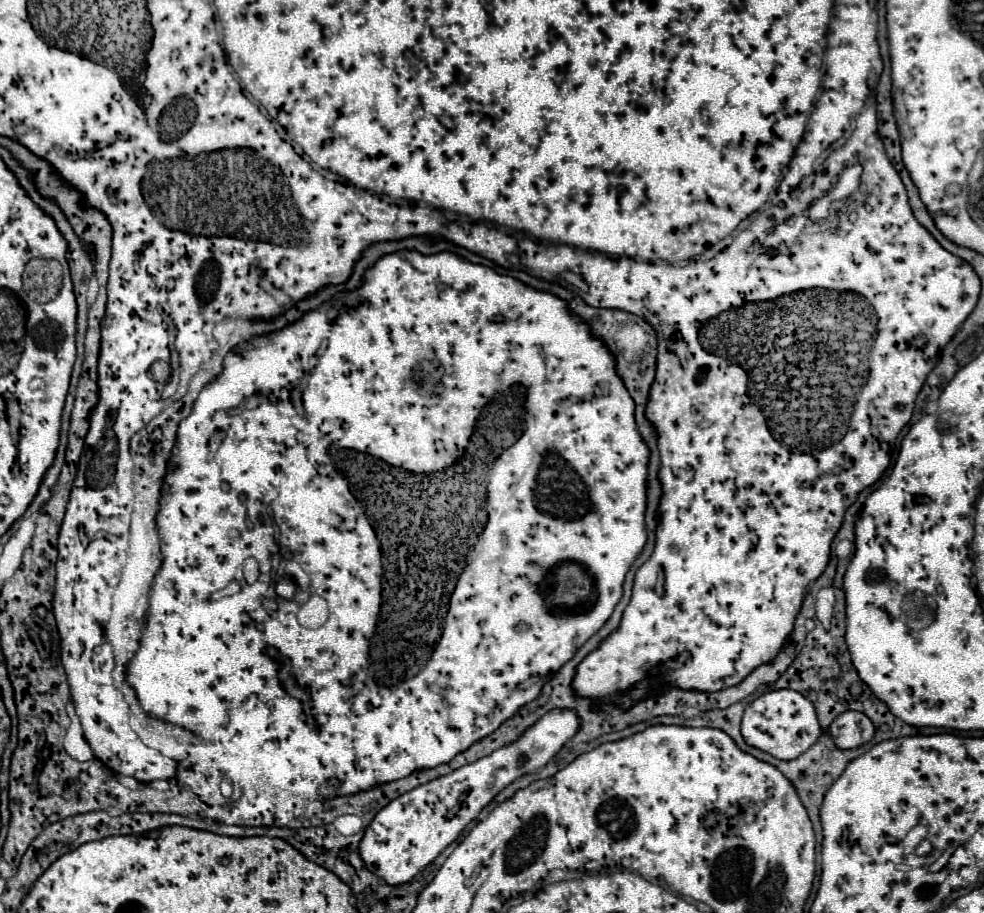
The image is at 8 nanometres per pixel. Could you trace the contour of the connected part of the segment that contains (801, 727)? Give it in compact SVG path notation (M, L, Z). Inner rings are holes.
M778 689L764 693L746 707L742 719L742 737L748 745L764 753L770 753L776 759L790 761L790 759L798 759L798 755L808 751L818 741L820 725L816 719L814 705L806 697L802 697L798 691L792 689Z

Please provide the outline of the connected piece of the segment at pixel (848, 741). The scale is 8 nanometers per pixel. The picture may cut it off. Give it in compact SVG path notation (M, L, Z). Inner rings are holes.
M847 710L830 726L830 735L840 749L852 749L868 743L874 735L872 721L858 711Z

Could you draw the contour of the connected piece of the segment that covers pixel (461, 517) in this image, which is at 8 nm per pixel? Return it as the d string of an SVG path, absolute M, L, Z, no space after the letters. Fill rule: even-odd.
M392 253L368 269L364 281L354 293L336 295L336 301L332 299L320 309L306 313L286 329L244 343L240 353L228 353L222 373L202 389L192 413L180 423L178 443L172 451L156 517L164 563L150 591L148 625L140 649L128 663L126 681L134 687L146 713L190 729L214 747L212 753L200 759L202 765L182 765L178 769L182 781L190 783L194 791L196 783L220 783L226 773L232 783L278 785L278 789L300 797L332 799L402 779L416 769L448 763L456 753L496 731L522 705L536 699L546 679L606 623L622 597L626 571L646 543L644 483L650 453L634 423L634 401L614 371L614 357L590 335L588 325L568 313L562 299L534 291L512 277L498 275L490 267L468 263L454 253ZM276 527L280 531L282 553L290 553L310 577L308 589L300 591L296 601L290 603L278 599L274 591L268 593L276 577L270 563L264 577L268 585L260 583L260 579L254 585L246 585L242 577L246 557L254 557L260 563L260 531L274 533ZM562 559L582 563L592 575L598 593L592 607L574 613L556 613L544 605L542 581ZM230 581L238 581L242 591L212 601L210 595L224 589ZM310 595L322 595L328 601L330 617L322 627L302 631L302 625L296 621L296 611ZM282 659L292 663L298 685L310 689L310 715L298 697L286 693L278 677L282 665L276 661Z

